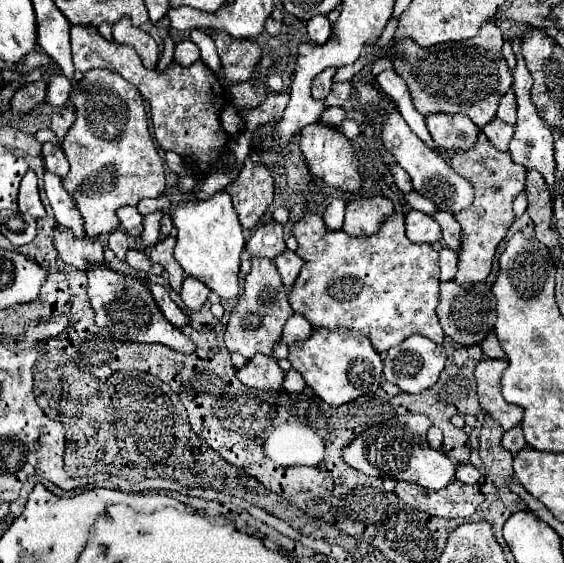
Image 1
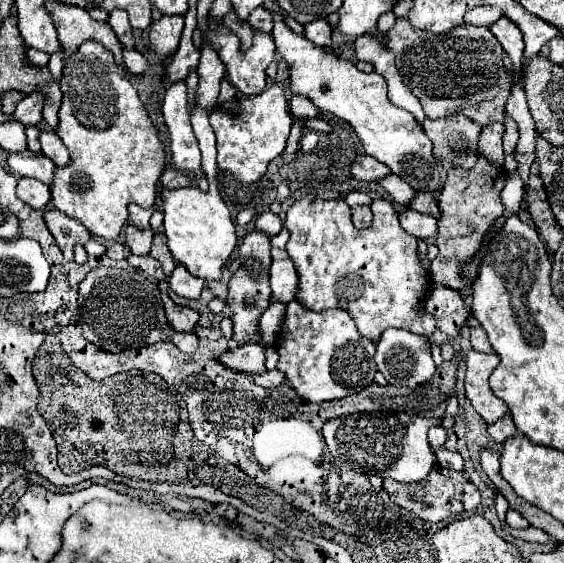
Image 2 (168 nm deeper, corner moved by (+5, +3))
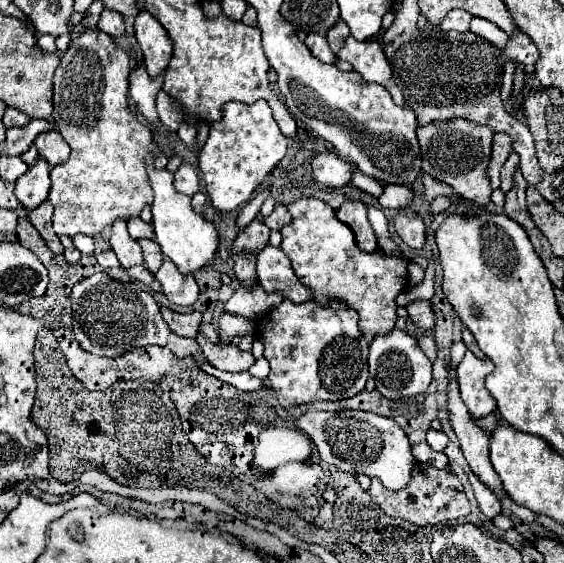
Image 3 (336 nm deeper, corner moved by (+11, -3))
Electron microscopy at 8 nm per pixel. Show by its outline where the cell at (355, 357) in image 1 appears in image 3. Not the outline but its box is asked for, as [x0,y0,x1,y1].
[256,299,368,407]

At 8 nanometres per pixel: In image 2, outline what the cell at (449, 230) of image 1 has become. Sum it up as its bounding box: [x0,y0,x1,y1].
[410,193,440,217]

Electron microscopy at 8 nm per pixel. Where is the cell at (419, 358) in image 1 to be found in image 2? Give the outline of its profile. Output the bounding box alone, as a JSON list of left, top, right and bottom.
[376,329,436,387]

